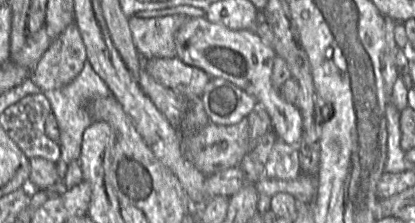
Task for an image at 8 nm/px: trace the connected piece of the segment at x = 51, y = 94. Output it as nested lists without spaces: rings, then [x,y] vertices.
[[[86,60],[81,71],[69,84],[59,89],[45,91],[44,94],[50,103],[51,112],[55,115],[59,127],[60,158],[68,164],[79,160],[84,130],[93,123],[87,105],[93,99],[111,95],[110,90],[93,70],[90,62]]]

